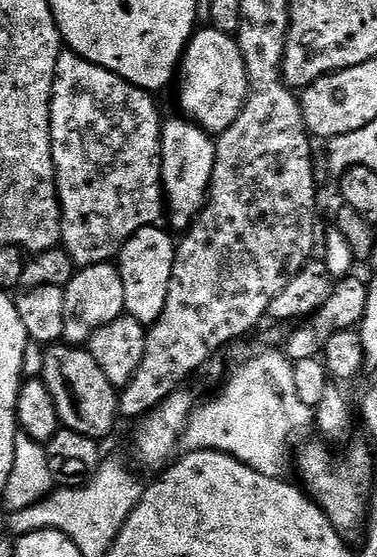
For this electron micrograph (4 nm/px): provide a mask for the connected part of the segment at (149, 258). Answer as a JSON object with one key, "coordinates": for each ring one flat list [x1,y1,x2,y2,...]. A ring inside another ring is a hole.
{"coordinates":[[147,227,136,231,126,240,126,246,116,258,116,266,124,283,125,312,147,327,158,321,164,311,174,270,175,238,170,238,158,228]]}

